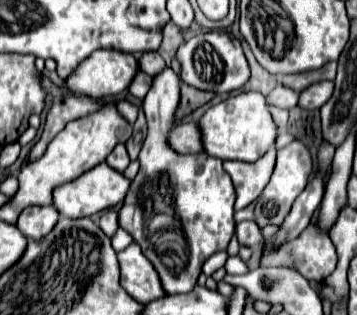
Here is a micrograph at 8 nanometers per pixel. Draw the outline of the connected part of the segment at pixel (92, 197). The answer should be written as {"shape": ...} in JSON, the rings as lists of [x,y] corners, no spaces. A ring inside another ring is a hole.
{"shape":[[[102,162],[102,164],[94,166],[94,170],[88,170],[82,176],[78,176],[76,180],[54,188],[52,206],[60,212],[60,216],[68,216],[68,218],[92,216],[96,212],[102,212],[106,208],[120,204],[124,200],[128,188],[130,188],[130,180],[126,180],[120,172],[112,170],[106,162]]]}

